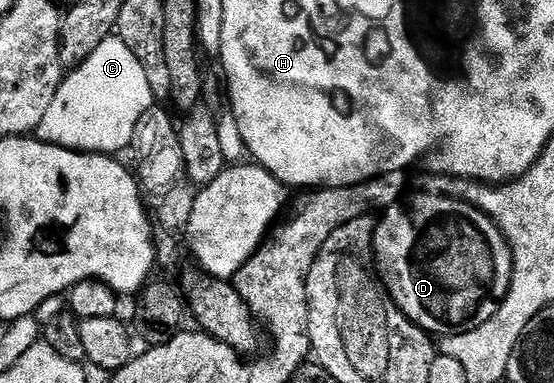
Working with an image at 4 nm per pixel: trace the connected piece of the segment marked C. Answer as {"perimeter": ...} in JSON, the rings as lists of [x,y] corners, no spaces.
{"perimeter":[[[118,36],[104,39],[90,52],[47,104],[34,136],[43,144],[59,145],[74,151],[120,154],[118,152],[130,148],[136,122],[147,109],[155,105],[156,97],[150,86],[149,71],[134,49]]]}

